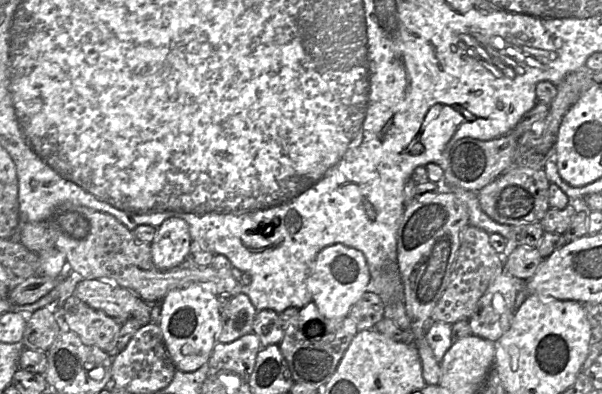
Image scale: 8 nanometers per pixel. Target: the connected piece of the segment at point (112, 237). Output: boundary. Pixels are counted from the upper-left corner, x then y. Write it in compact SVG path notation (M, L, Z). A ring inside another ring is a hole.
M63 203L56 206L47 221L55 231L55 247L64 253L68 264L73 271L79 273L84 279L104 279L115 282L137 294L145 302L160 303L165 295L174 289L184 288L194 282L212 283L217 289L217 295L241 293L241 284L228 270L216 270L212 266L199 266L185 260L179 266L162 271L156 268L151 256L151 243L139 241L125 225L112 215L90 209L73 203Z

